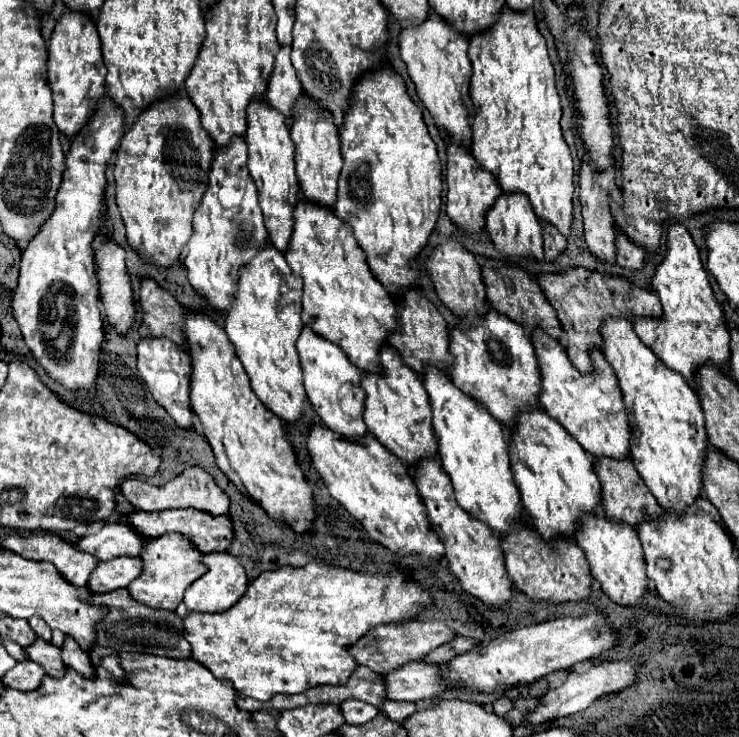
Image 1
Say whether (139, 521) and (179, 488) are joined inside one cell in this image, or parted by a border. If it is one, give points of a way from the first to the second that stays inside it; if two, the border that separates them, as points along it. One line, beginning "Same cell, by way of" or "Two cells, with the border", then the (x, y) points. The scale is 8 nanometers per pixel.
Two cells, with the border (135, 511), (153, 513), (168, 509), (194, 508), (194, 511), (207, 512), (211, 516), (227, 515)

